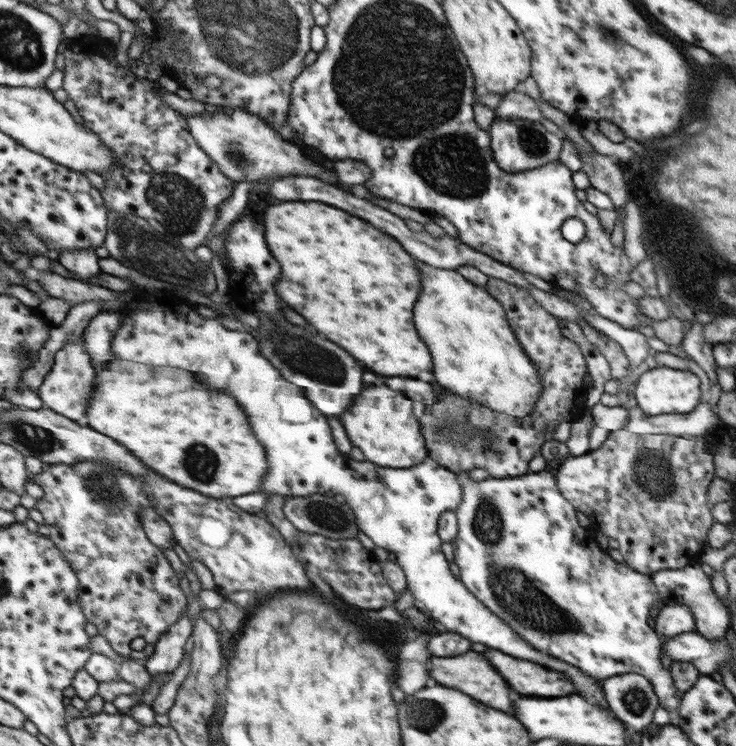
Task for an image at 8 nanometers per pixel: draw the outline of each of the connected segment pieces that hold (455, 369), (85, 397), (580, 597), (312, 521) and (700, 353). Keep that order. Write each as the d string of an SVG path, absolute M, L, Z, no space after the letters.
M426 264L426 294L422 294L422 302L418 302L418 326L422 326L422 334L426 334L426 342L430 342L430 350L434 350L434 362L438 362L434 376L438 384L462 398L470 398L490 410L496 410L501 416L508 414L508 417L527 418L528 414L532 414L544 385L534 361L516 339L502 303L485 287L470 282L457 271L438 270Z
M84 335L76 341L66 343L64 349L57 354L56 364L40 388L40 396L44 399L46 407L64 414L76 422L90 425L88 408L90 408L90 398L96 392L96 382L98 382L98 370L96 370L88 347L86 347Z
M462 471L456 476L458 483L462 486L464 496L462 497L462 504L458 505L455 510L458 532L452 542L453 561L459 566L460 576L465 586L473 591L478 599L482 598L481 601L486 606L490 606L490 610L494 610L494 614L498 614L498 618L506 618L506 622L510 622L510 626L514 626L514 630L518 630L518 634L522 634L522 638L526 638L526 642L530 642L538 652L544 652L546 656L558 658L562 662L570 662L572 666L578 666L582 672L586 672L588 676L598 678L598 680L604 680L604 678L610 678L610 676L616 676L616 674L635 673L644 675L646 679L649 679L649 682L653 683L662 707L669 714L678 714L683 693L675 686L670 669L668 670L668 668L662 666L662 660L660 659L662 658L662 642L648 624L650 606L655 605L657 602L660 602L660 606L664 604L664 598L658 592L658 588L654 586L654 580L626 564L612 560L609 553L600 548L594 532L588 532L588 528L582 528L578 518L574 518L575 506L561 493L556 477L549 471L528 472L522 476L512 478L488 478L482 480L482 482L471 480L466 471Z
M314 493L305 497L290 496L285 499L283 510L286 518L304 533L325 535L326 538L338 540L356 539L361 533L353 507L344 502L334 504L333 495L330 498L324 496L324 493Z
M698 321L692 322L690 332L686 334L681 347L688 357L692 358L703 368L708 375L710 384L718 383L718 372L716 372L718 366L716 357L713 354L713 345L705 342L702 326Z

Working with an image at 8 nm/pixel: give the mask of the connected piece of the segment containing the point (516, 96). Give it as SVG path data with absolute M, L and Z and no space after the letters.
M517 91L506 93L494 112L496 116L502 117L502 119L516 117L539 121L543 117L538 102L534 98Z

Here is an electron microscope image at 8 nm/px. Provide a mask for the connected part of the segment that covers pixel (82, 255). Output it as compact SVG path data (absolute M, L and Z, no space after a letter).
M95 248L92 249L72 249L62 254L58 254L57 259L77 278L90 282L90 277L103 274L101 259Z

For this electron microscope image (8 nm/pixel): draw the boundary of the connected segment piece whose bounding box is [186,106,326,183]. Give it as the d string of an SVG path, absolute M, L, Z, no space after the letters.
M223 106L222 112L202 113L186 116L192 127L198 144L206 150L210 158L218 163L222 173L234 182L258 180L262 176L288 176L288 174L306 174L322 176L326 170L312 160L308 160L300 148L288 142L288 135L283 130L268 126L266 121L246 108Z

